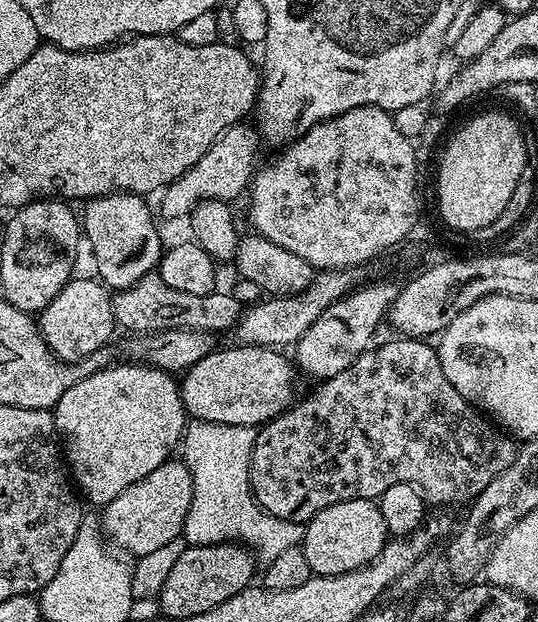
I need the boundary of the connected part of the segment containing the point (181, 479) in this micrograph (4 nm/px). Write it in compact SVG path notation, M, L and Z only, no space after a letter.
M168 459L157 471L149 471L145 479L125 487L117 499L105 506L101 521L106 525L119 525L119 533L127 541L135 541L135 553L147 557L159 553L170 541L180 540L185 515L189 515L189 503L193 503L193 479L182 459Z

